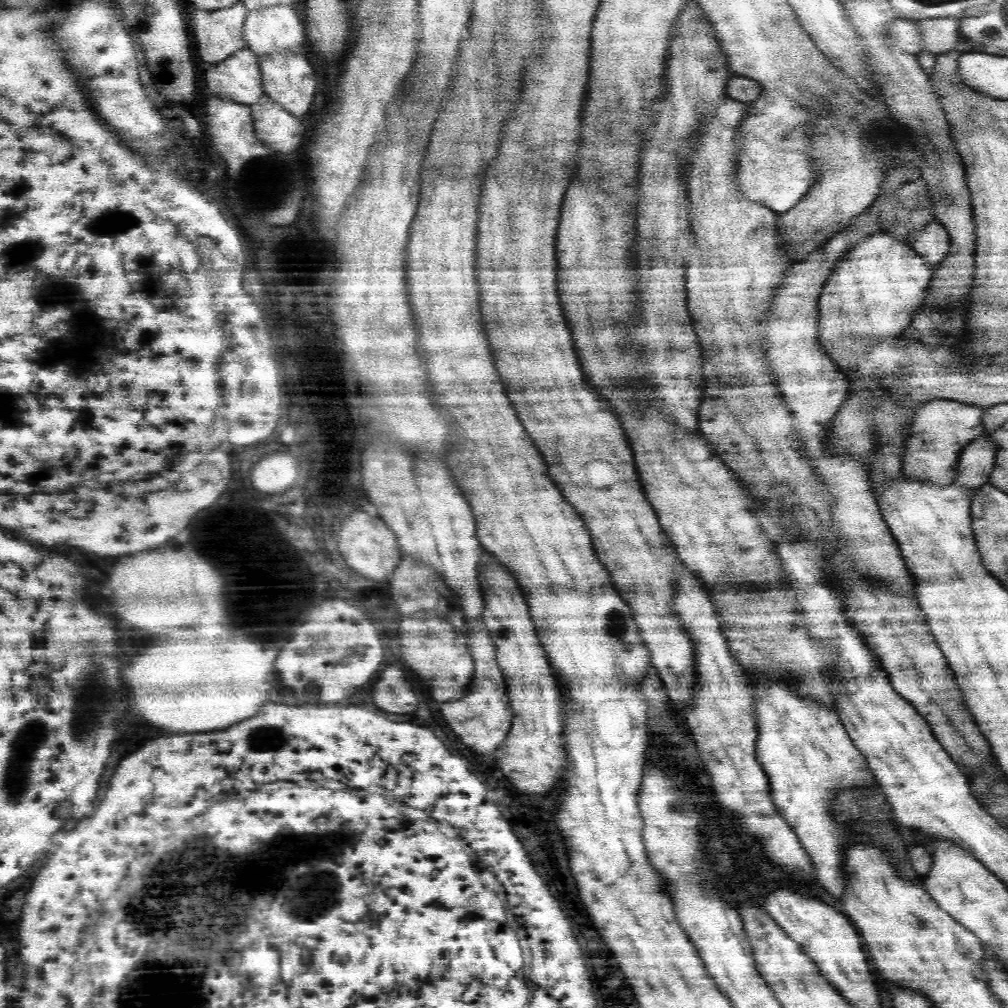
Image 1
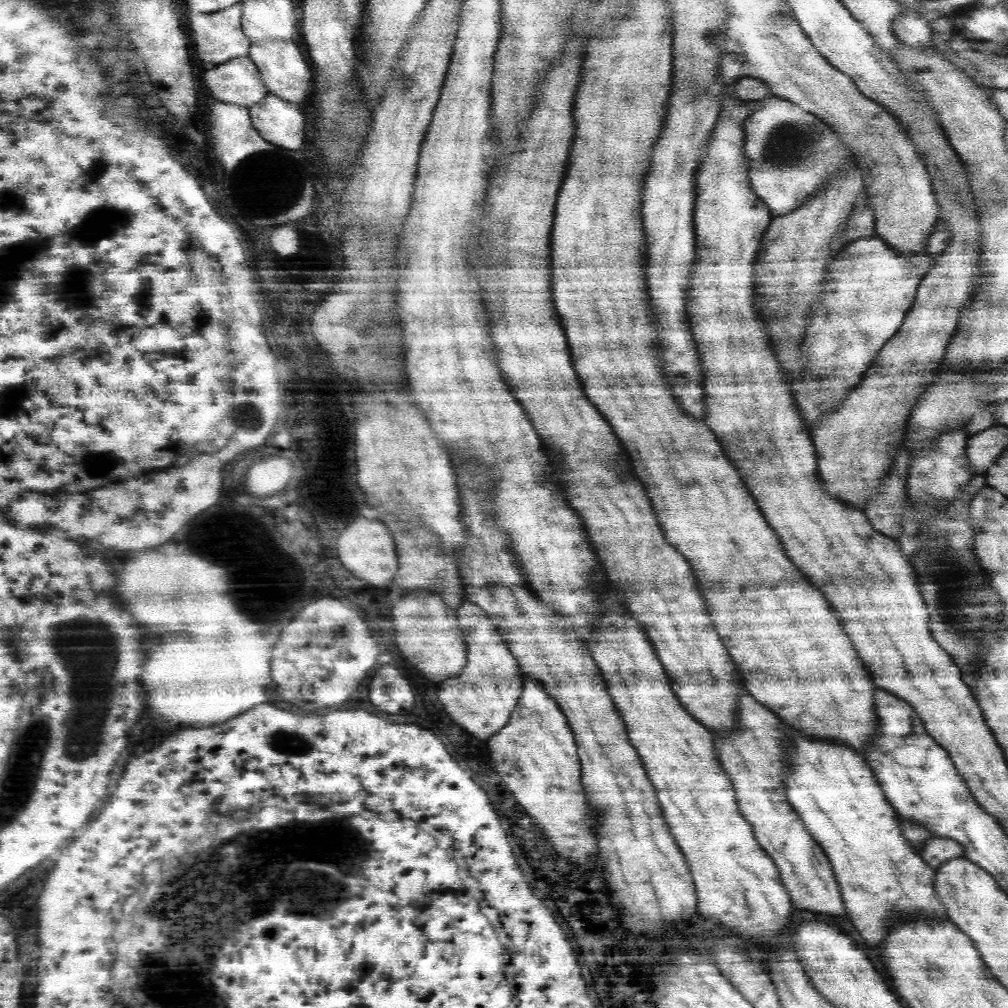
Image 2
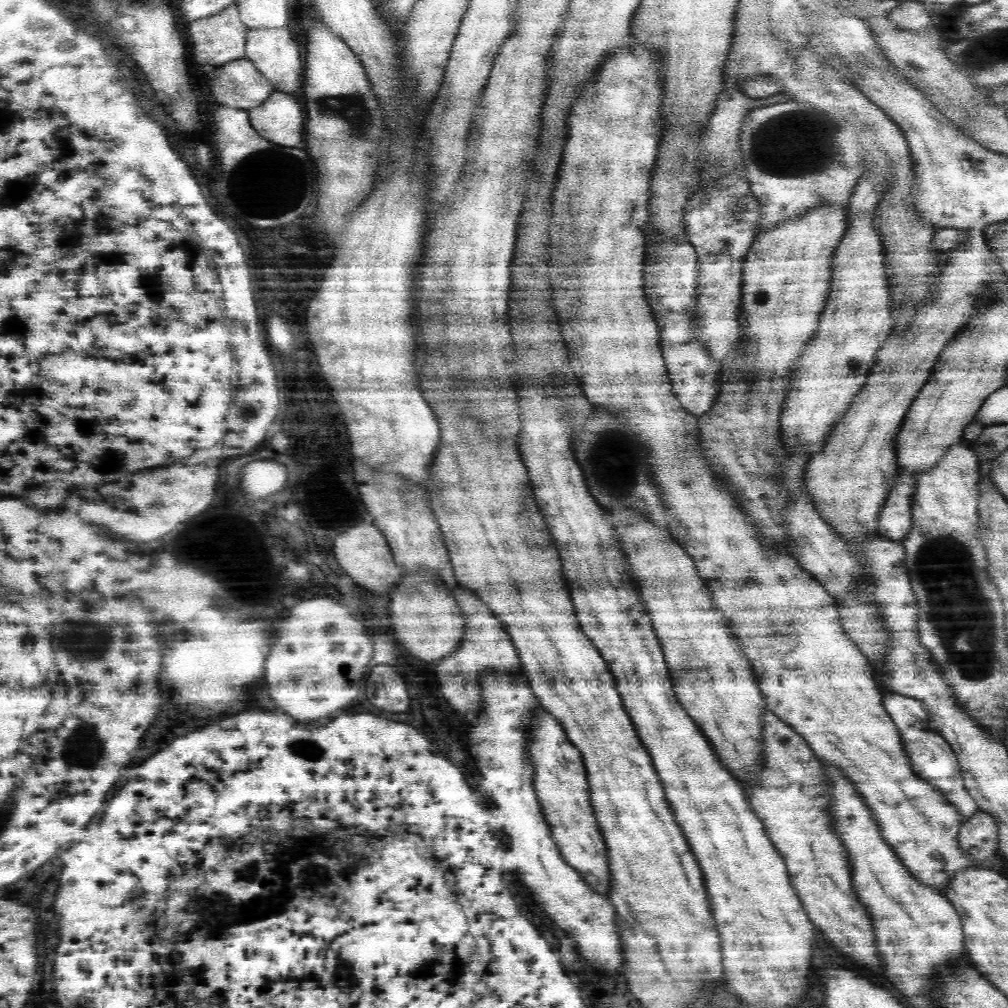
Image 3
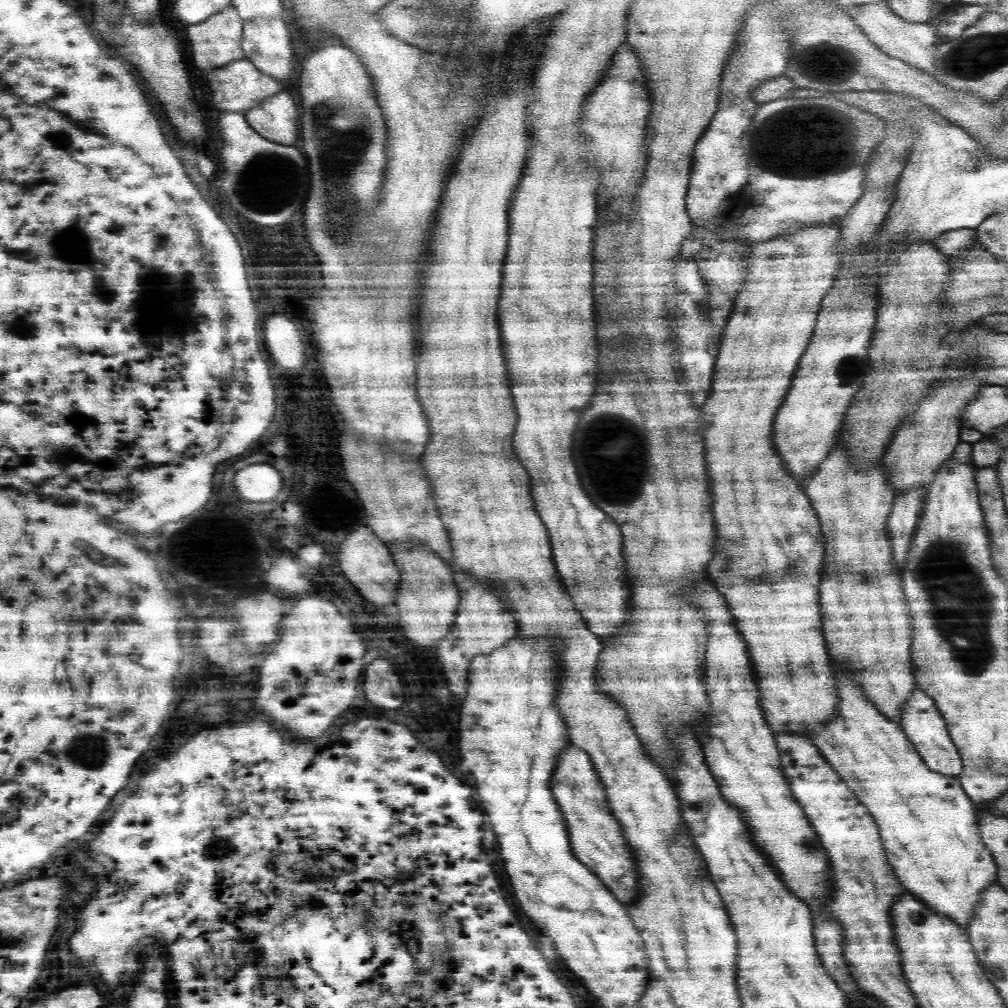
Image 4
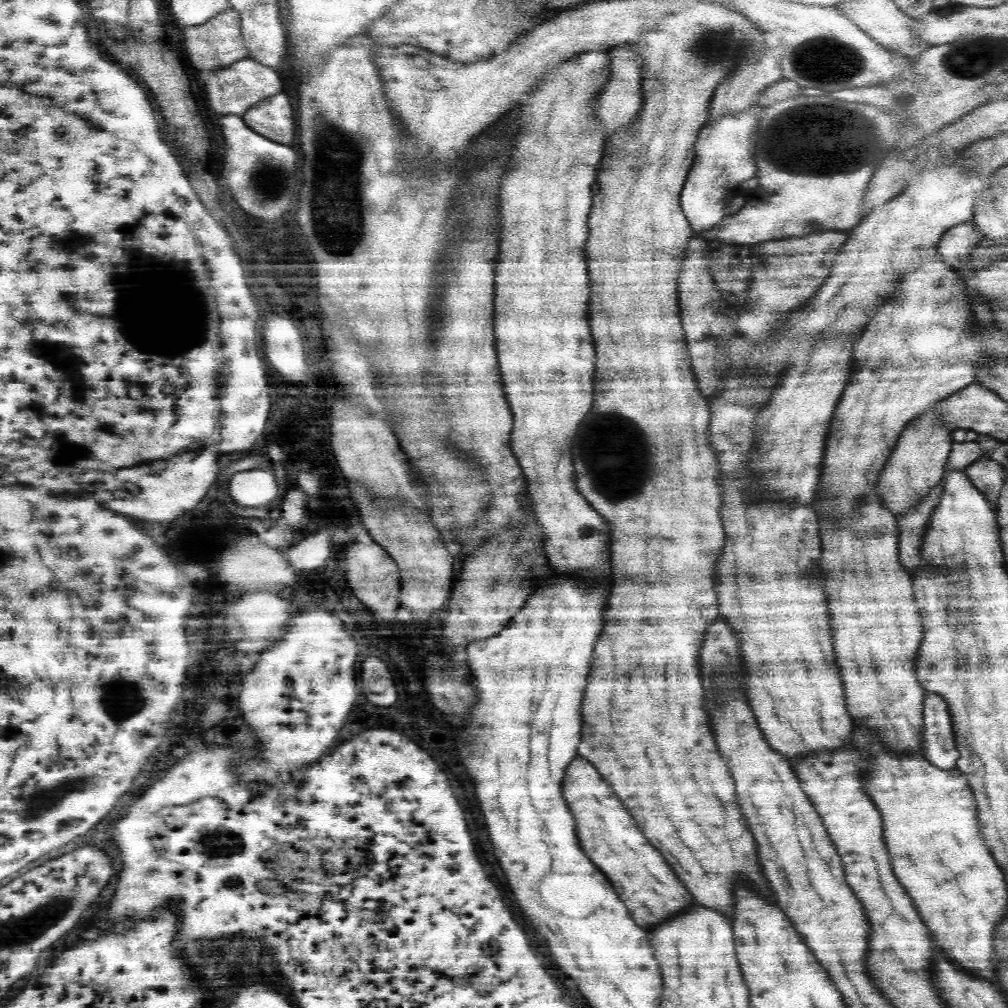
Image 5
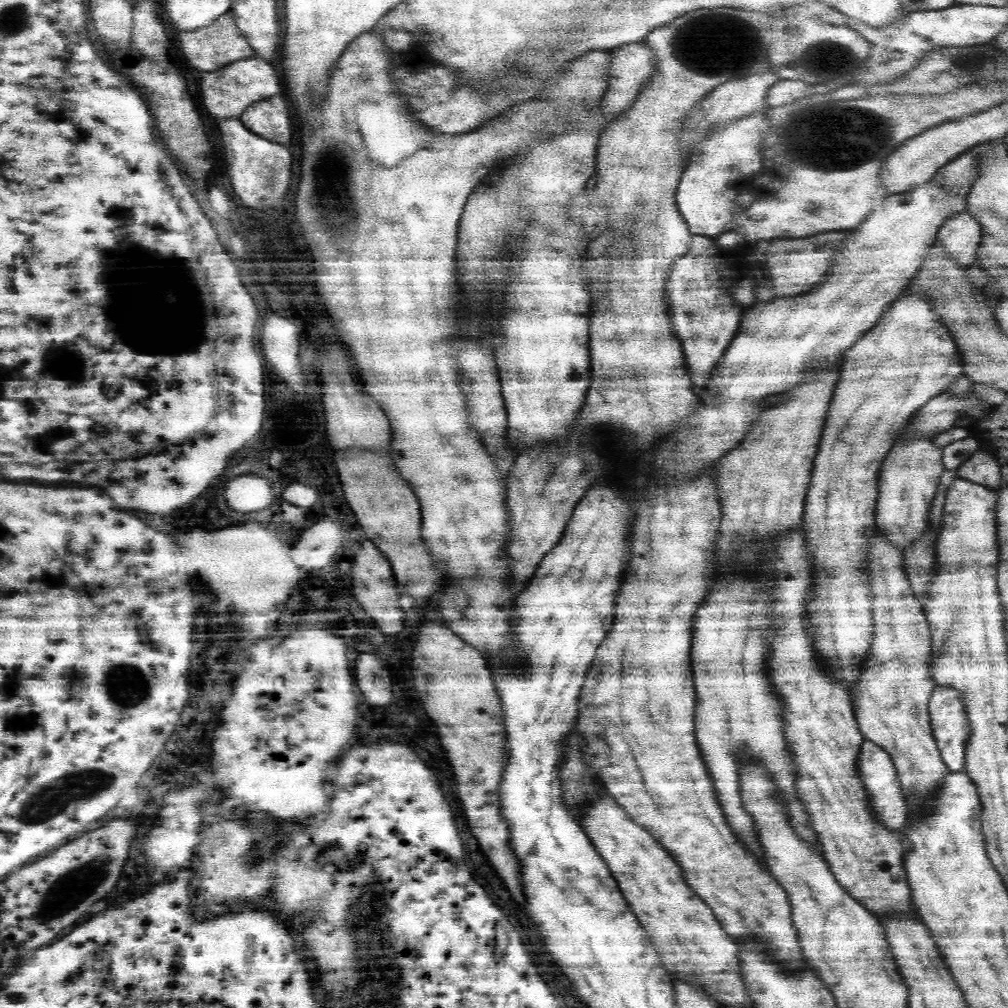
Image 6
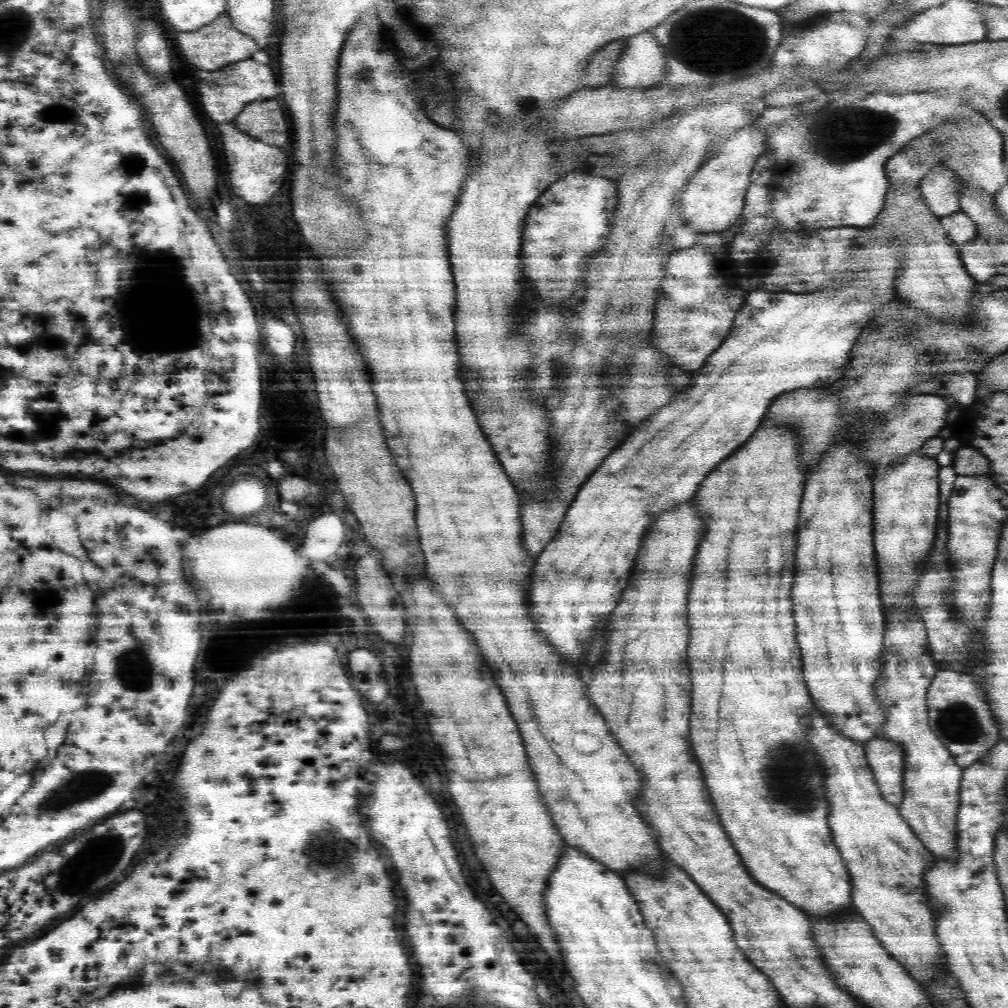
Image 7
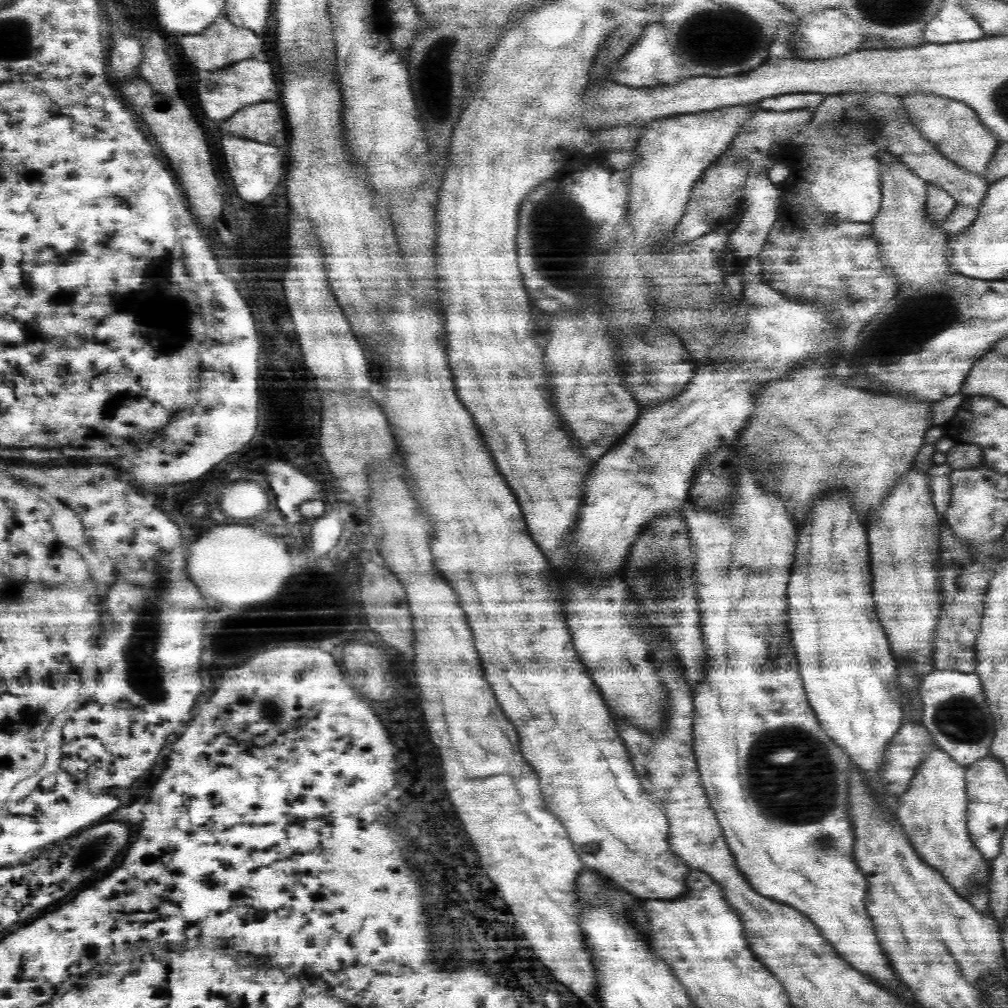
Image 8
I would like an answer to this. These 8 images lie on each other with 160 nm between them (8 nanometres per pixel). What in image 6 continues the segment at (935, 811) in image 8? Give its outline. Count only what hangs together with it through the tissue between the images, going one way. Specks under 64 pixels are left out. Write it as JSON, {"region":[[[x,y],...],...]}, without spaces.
{"region":[[[880,531],[875,532],[875,538],[870,546],[869,575],[872,577],[872,597],[875,598],[875,618],[873,620],[874,640],[872,652],[867,652],[868,660],[864,659],[864,676],[856,685],[856,708],[853,713],[866,739],[880,748],[886,749],[891,755],[899,774],[901,789],[909,805],[908,820],[904,828],[912,828],[912,824],[924,820],[924,815],[935,811],[935,798],[942,792],[943,780],[950,774],[947,764],[944,764],[937,740],[933,735],[929,717],[929,702],[937,684],[930,678],[931,668],[931,629],[928,626],[922,602],[916,599],[910,581],[903,569],[903,556],[898,547],[892,546]]]}

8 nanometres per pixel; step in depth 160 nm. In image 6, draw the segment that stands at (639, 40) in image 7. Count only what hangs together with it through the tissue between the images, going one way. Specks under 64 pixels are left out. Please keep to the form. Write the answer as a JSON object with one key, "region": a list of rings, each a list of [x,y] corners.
{"region":[[[646,42],[614,48],[609,70],[612,80],[608,80],[608,100],[612,100],[612,108],[624,112],[624,108],[636,100],[636,92],[640,92],[648,80],[655,79],[656,71],[656,53]]]}

